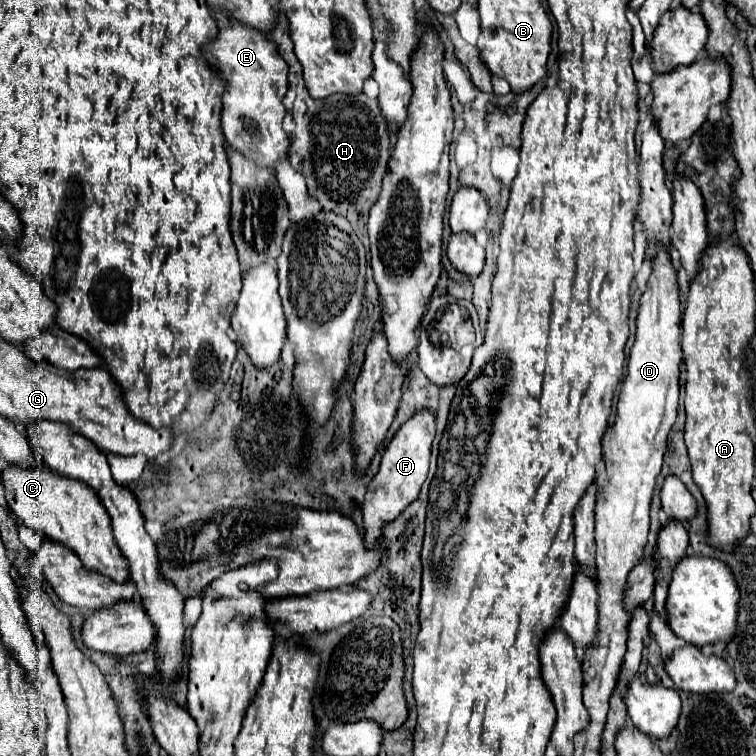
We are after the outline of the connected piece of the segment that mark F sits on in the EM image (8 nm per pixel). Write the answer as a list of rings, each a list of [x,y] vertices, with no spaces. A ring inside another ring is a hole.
[[[427,406],[423,410],[415,410],[415,414],[401,424],[393,440],[387,444],[381,458],[379,472],[373,476],[365,494],[365,502],[363,502],[363,522],[365,522],[367,542],[375,542],[375,538],[381,538],[383,524],[395,520],[405,510],[405,506],[419,496],[421,486],[427,478],[427,470],[429,470],[435,424],[437,424],[437,416],[433,410],[429,410]]]

